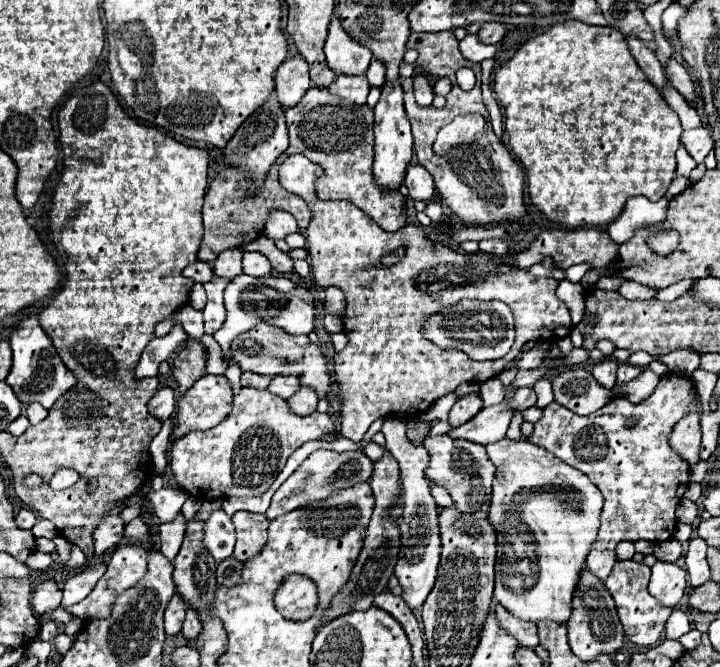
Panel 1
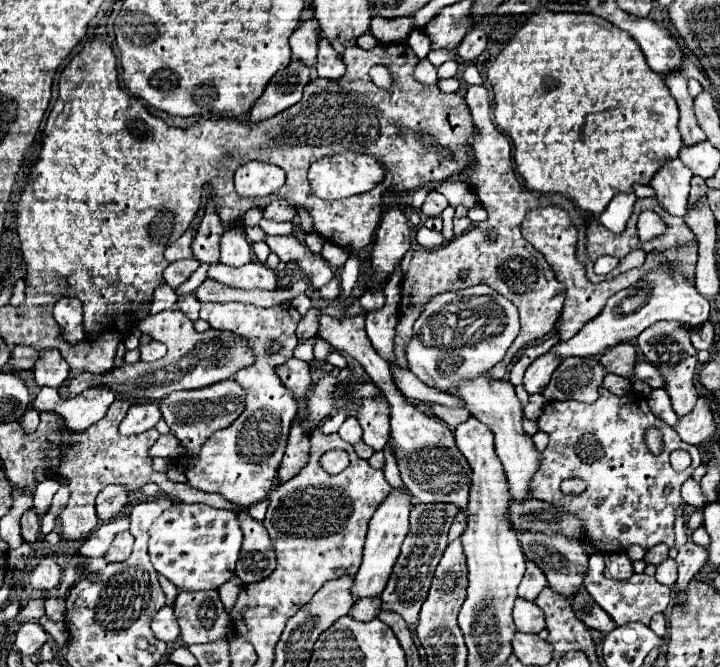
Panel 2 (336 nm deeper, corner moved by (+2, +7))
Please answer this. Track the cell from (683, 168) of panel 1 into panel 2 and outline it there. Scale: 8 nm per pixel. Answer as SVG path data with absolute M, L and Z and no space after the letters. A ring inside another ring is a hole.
M678 158L670 160L654 174L650 182L650 186L654 186L654 192L656 192L654 198L672 216L684 216L692 176L694 174Z

